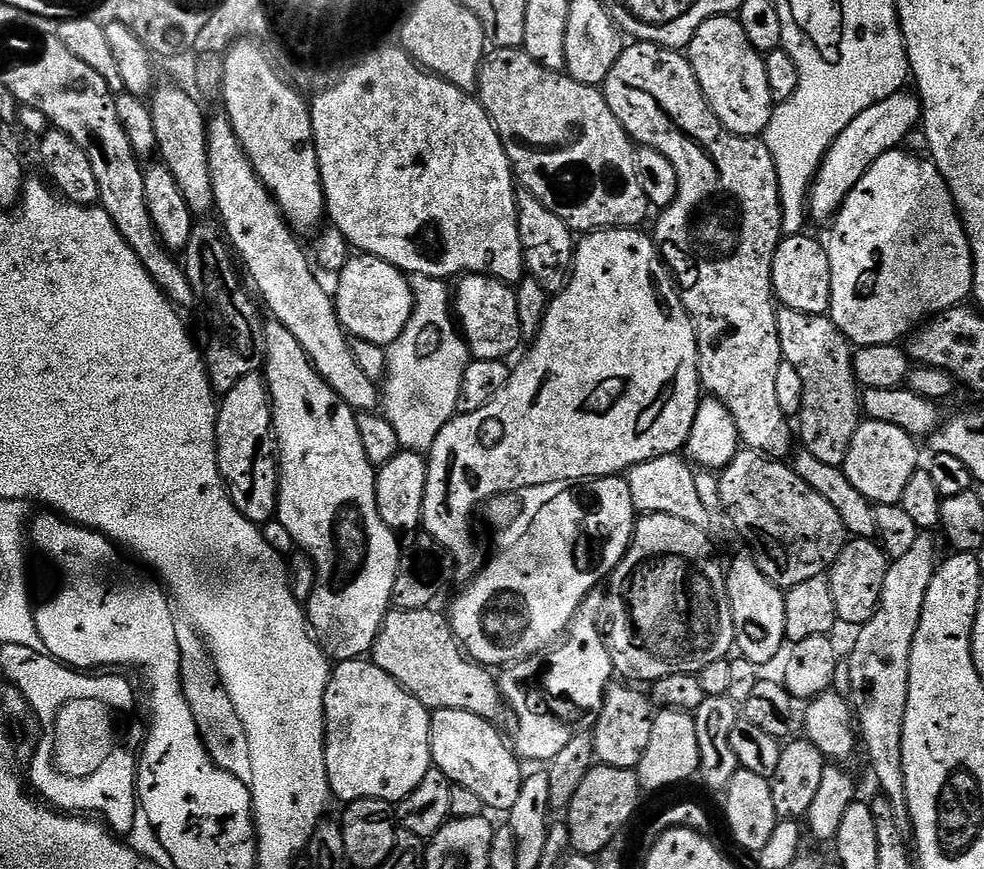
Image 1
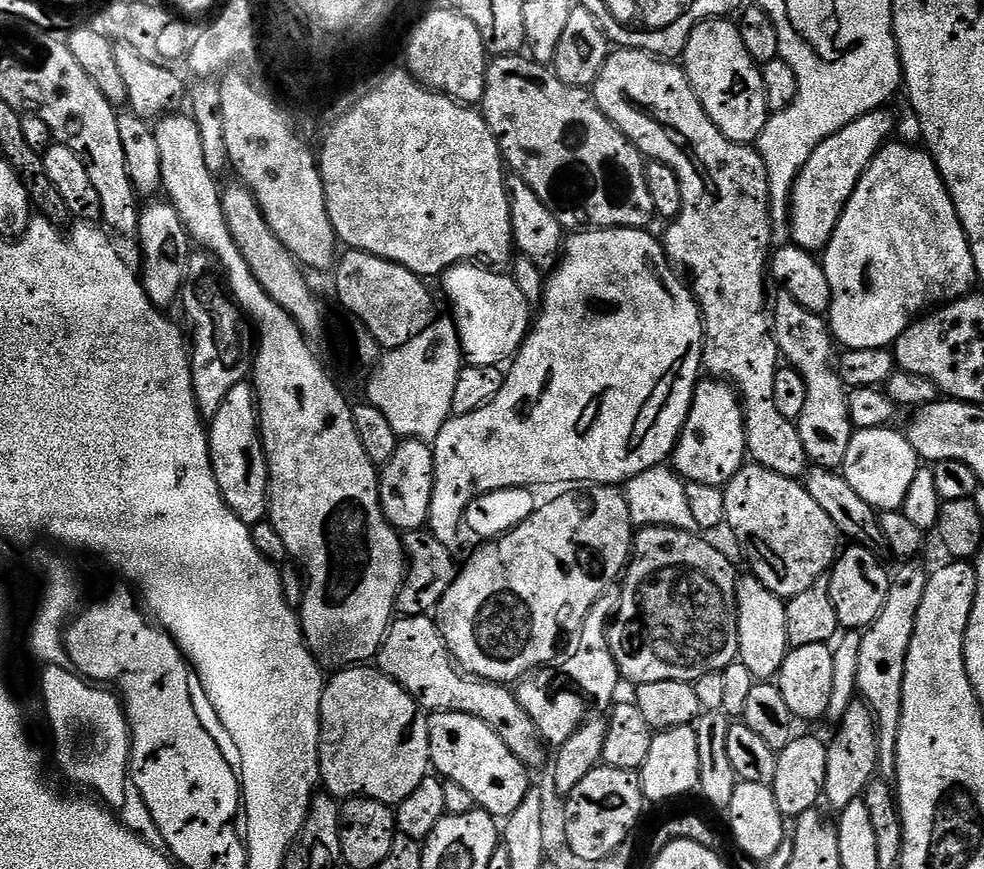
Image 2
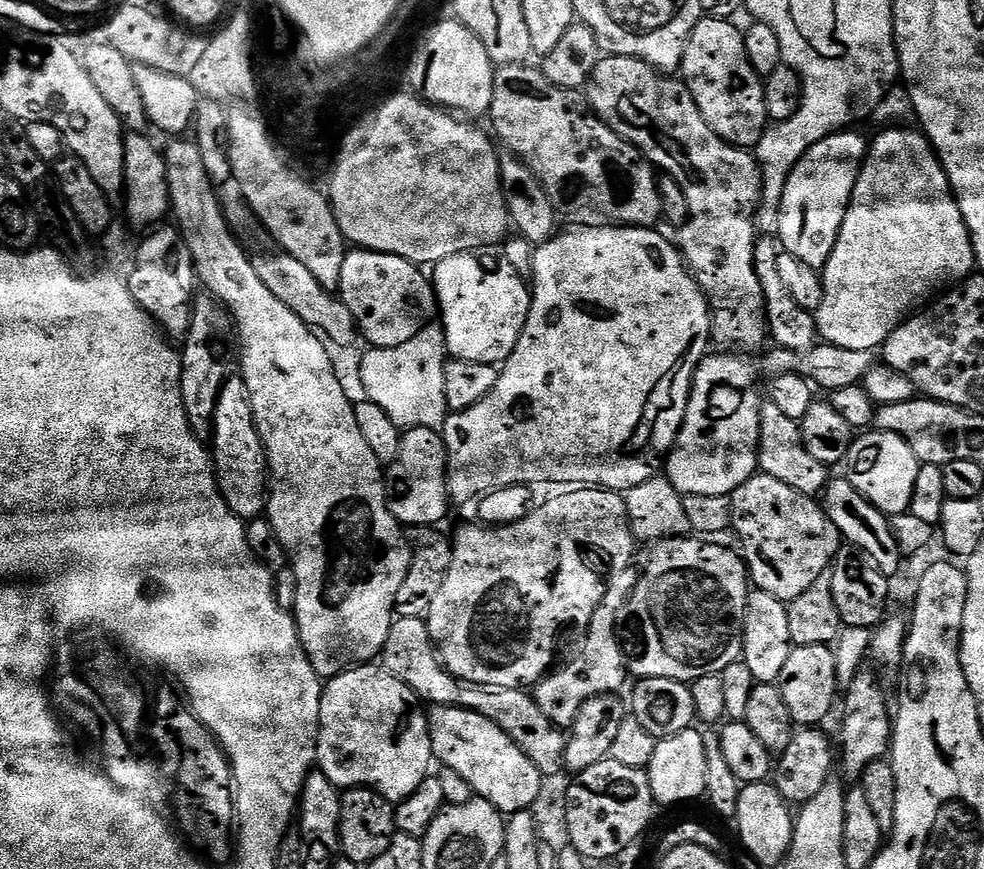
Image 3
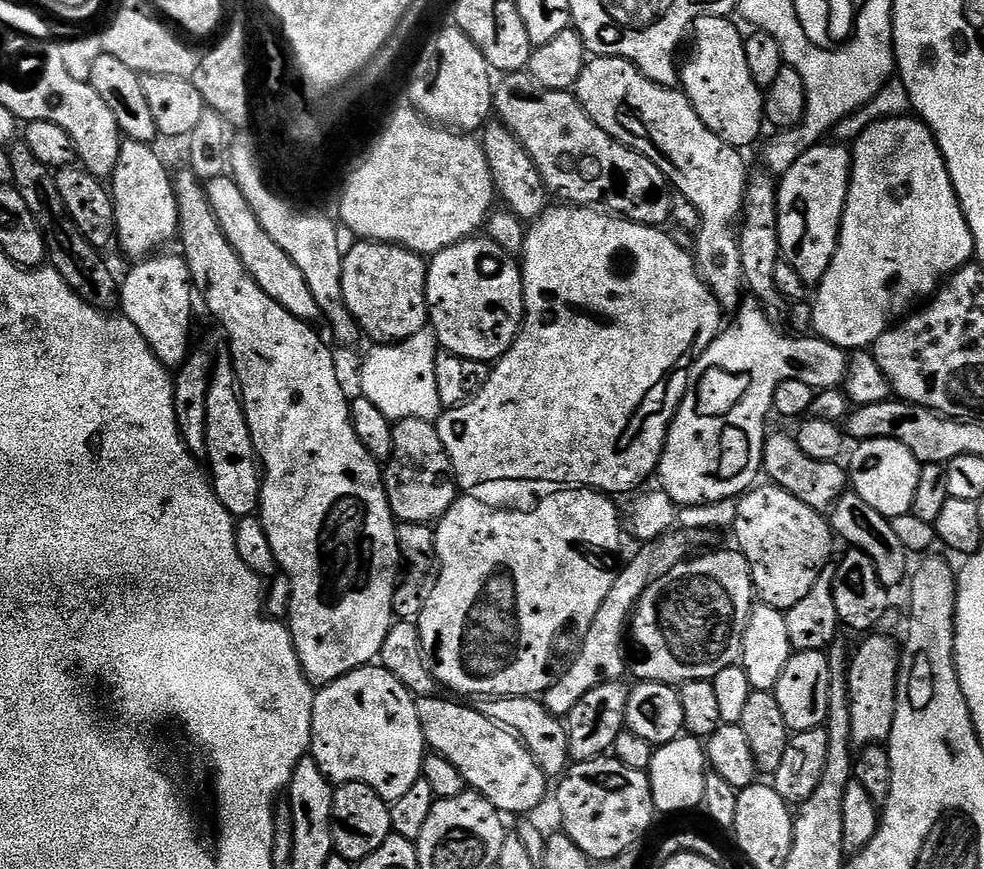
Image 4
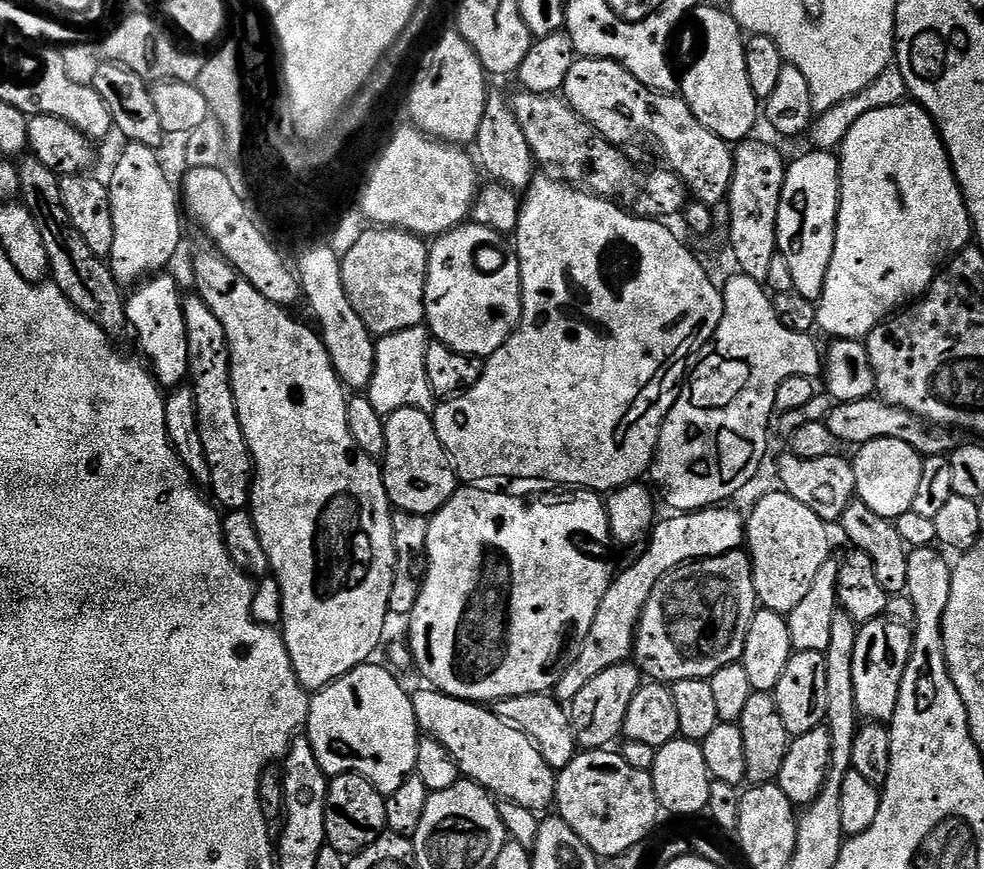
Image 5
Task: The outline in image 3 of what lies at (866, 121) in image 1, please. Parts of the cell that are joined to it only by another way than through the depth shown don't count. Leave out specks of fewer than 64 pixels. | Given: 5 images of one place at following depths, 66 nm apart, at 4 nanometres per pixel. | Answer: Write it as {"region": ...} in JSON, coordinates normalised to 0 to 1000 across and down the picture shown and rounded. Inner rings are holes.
{"region":[[[855,150],[835,159],[809,188],[793,234],[793,269],[791,281],[811,301],[835,311],[852,278],[856,255],[874,204],[874,194],[884,175],[884,166],[867,150]]]}

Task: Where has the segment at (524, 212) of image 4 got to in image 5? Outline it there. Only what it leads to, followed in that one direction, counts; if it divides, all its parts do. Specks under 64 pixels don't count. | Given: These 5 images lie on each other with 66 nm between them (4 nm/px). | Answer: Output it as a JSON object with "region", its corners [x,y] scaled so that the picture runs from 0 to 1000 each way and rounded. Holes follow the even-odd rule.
{"region":[[[504,104],[496,107],[494,127],[490,131],[490,145],[486,145],[482,162],[482,175],[486,181],[487,192],[493,199],[496,197],[501,208],[521,216],[526,223],[536,221],[546,201],[547,185],[539,173],[539,163],[535,163],[535,154],[530,154],[530,145],[526,145],[526,136],[522,131],[517,112],[507,110]]]}

